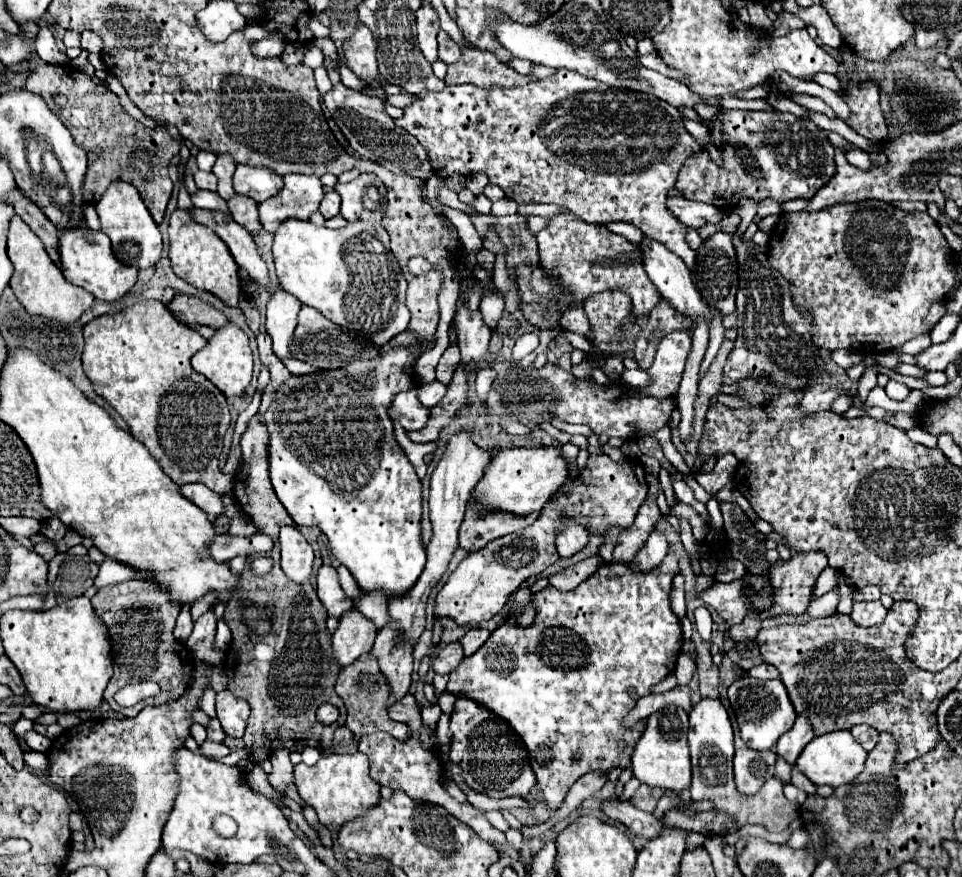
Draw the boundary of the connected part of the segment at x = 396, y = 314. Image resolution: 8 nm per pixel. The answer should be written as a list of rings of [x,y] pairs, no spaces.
[[[287,218],[273,234],[273,258],[277,278],[285,292],[293,294],[301,304],[317,308],[331,322],[351,332],[359,332],[375,346],[387,344],[393,336],[401,334],[407,328],[409,322],[405,306],[407,282],[395,256],[389,250],[389,236],[381,224],[355,222],[339,230],[329,230],[325,226],[315,226],[311,220]]]

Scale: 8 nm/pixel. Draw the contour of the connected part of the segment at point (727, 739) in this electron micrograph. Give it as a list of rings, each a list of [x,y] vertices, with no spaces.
[[[703,698],[689,712],[689,748],[691,748],[691,766],[693,766],[693,784],[689,796],[693,800],[713,802],[713,810],[731,816],[737,824],[735,830],[741,830],[745,824],[761,824],[769,832],[785,830],[797,816],[799,806],[791,804],[783,796],[783,784],[777,778],[769,778],[755,796],[743,796],[737,792],[733,782],[733,728],[729,714],[719,700]]]

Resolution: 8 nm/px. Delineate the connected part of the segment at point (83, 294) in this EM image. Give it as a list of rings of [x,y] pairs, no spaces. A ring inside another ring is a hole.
[[[19,216],[11,218],[7,252],[9,252],[9,260],[15,266],[9,286],[11,286],[13,294],[17,296],[17,300],[25,306],[25,310],[31,316],[43,316],[43,318],[57,320],[63,324],[75,324],[83,316],[83,312],[87,312],[91,308],[91,304],[95,300],[93,294],[69,284],[63,278],[63,274],[59,274],[59,268],[45,252],[43,242],[35,236],[35,232]]]

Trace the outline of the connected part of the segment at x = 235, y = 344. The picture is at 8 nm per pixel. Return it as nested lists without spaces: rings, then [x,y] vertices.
[[[229,322],[223,330],[215,330],[213,338],[207,340],[207,346],[191,358],[191,364],[199,374],[209,378],[225,396],[241,396],[249,386],[253,374],[253,352],[249,346],[249,338],[239,326]]]

